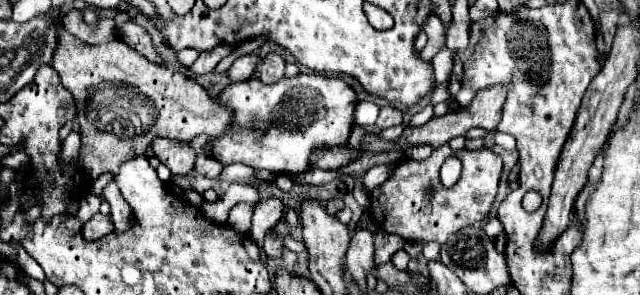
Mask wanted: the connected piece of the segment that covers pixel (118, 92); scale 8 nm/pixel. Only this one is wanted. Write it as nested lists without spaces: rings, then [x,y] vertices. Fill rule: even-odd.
[[[63,28],[59,46],[55,50],[53,68],[59,72],[63,86],[73,94],[77,104],[77,118],[81,132],[79,166],[89,180],[95,180],[101,174],[111,174],[115,178],[121,162],[137,158],[137,154],[145,154],[153,138],[169,138],[179,142],[189,142],[197,134],[207,134],[209,138],[215,138],[221,136],[231,124],[231,110],[217,104],[197,82],[193,82],[181,72],[145,60],[121,40],[101,46],[89,46],[79,38],[71,36]]]

